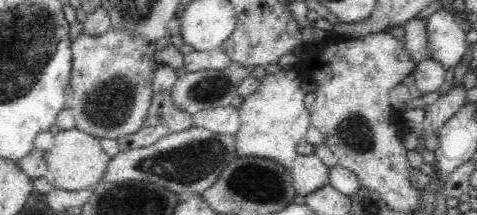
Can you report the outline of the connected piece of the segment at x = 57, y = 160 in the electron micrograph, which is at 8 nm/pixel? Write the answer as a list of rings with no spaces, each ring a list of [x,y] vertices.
[[[76,127],[60,131],[54,136],[53,146],[44,152],[47,181],[57,189],[86,190],[93,189],[102,181],[106,164],[111,159],[102,149],[99,139],[86,134]]]

